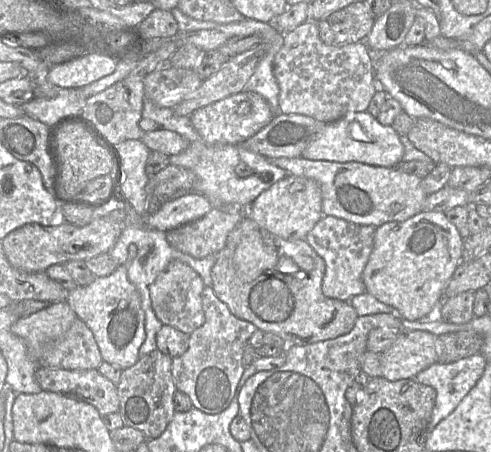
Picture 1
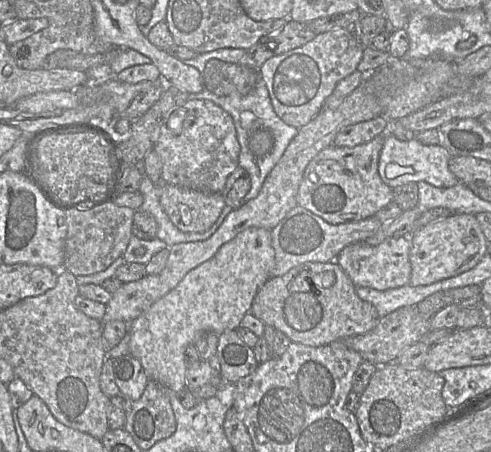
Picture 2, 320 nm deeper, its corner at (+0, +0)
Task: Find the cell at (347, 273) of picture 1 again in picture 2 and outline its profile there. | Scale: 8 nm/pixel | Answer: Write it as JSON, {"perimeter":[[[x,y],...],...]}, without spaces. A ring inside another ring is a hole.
{"perimeter":[[[409,237],[388,238],[379,245],[356,242],[346,246],[335,262],[345,271],[356,287],[387,290],[408,285],[411,277]]]}

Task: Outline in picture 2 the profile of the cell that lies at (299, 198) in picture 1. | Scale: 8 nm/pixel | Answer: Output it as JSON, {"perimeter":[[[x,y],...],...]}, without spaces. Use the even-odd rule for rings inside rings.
{"perimeter":[[[252,227],[241,232],[211,259],[189,271],[174,289],[129,323],[130,354],[140,361],[150,380],[171,392],[183,391],[187,386],[187,347],[207,332],[220,335],[241,327],[254,297],[271,277],[274,265],[271,230]]]}

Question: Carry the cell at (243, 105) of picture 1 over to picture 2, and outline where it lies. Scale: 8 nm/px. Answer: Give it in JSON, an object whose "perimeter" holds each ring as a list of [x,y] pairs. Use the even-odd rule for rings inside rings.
{"perimeter":[[[193,99],[173,109],[153,146],[162,161],[163,184],[222,193],[228,177],[239,166],[240,145],[232,117],[210,100]]]}

